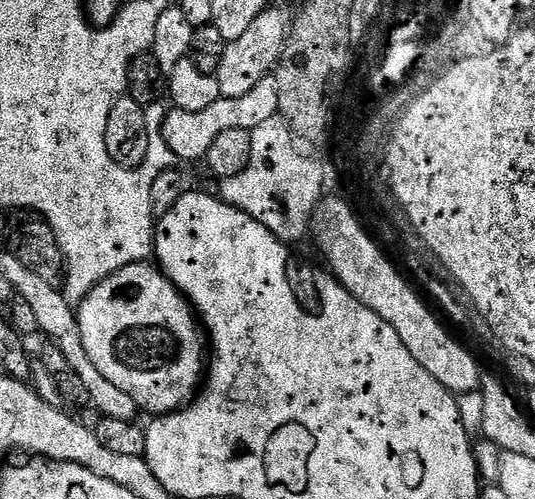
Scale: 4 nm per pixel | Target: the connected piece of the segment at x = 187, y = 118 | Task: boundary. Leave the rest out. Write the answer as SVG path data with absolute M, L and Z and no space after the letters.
M264 78L248 95L240 98L221 97L210 107L196 113L186 112L177 108L166 113L161 124L162 141L180 159L194 161L209 154L216 137L228 129L240 128L253 131L264 125L265 121L279 116L280 87L275 79Z

